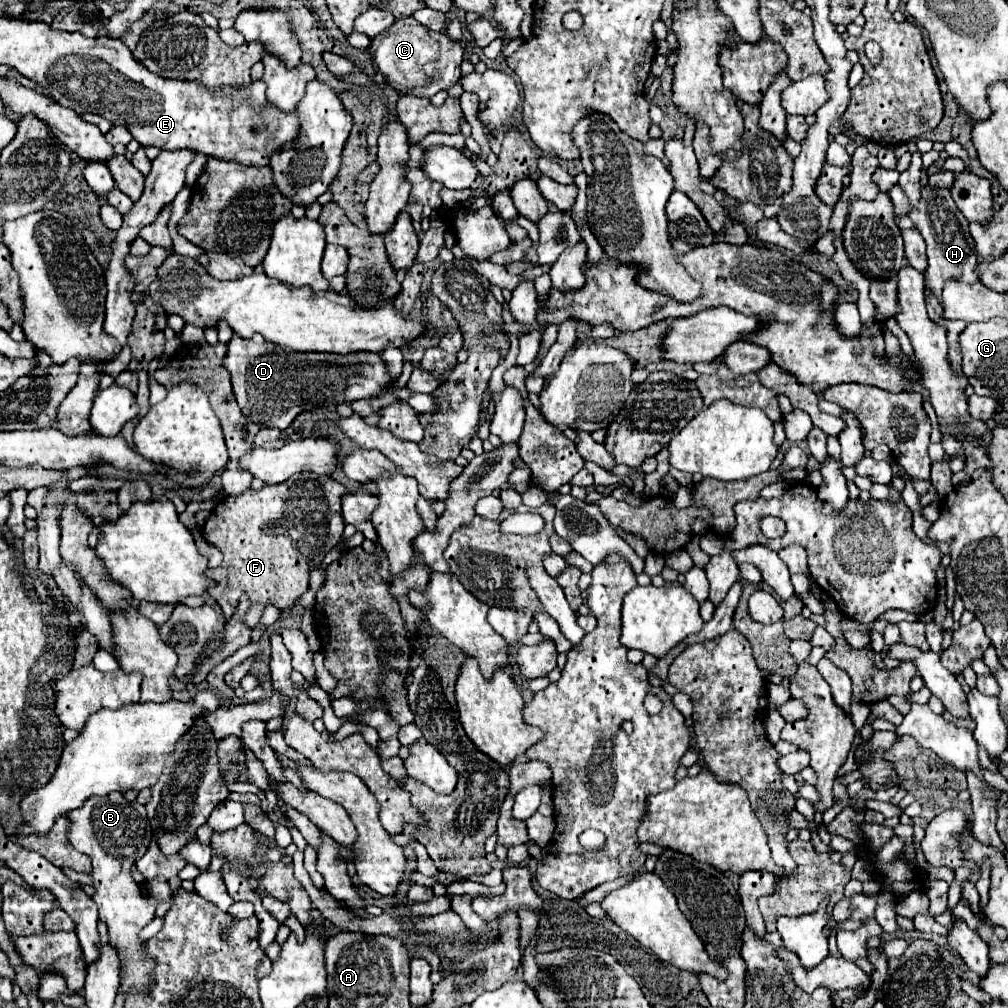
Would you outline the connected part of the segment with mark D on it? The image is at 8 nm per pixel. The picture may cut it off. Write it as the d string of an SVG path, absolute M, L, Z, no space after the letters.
M234 336L228 342L224 366L232 374L234 396L248 422L278 430L286 430L302 410L334 410L344 402L380 396L392 384L392 376L380 354L352 352L340 356L338 362L324 362L322 354L316 362L304 362L298 354L292 358L292 352L276 348L276 344L266 342L262 336L252 336L248 340Z

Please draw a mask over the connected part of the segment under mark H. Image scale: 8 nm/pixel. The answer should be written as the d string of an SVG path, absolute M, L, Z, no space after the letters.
M922 188L922 198L918 206L910 204L908 212L910 220L916 224L920 230L924 242L926 242L926 254L928 254L928 268L924 272L926 276L926 286L940 298L944 280L954 278L954 280L966 280L966 282L976 282L974 266L978 264L976 260L976 244L968 232L968 222L964 220L962 212L954 204L950 190L948 188Z

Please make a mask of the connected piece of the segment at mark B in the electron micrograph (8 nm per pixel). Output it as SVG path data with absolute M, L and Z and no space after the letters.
M110 792L106 796L92 796L92 798L88 798L84 802L84 808L78 808L76 812L70 812L68 816L72 820L72 828L68 832L68 840L70 840L70 844L78 852L84 852L92 860L92 876L94 876L94 888L96 888L96 894L94 894L92 900L98 906L100 920L106 922L106 926L108 926L110 944L114 946L114 950L118 952L118 958L120 958L120 968L118 968L120 970L120 988L118 988L118 992L124 998L130 992L146 994L152 988L152 984L154 984L156 960L148 954L146 940L140 938L140 932L142 932L142 928L146 924L150 924L150 920L154 918L156 906L162 902L162 900L156 900L156 898L144 898L140 888L138 888L138 884L130 876L130 868L134 866L134 862L140 856L144 856L144 852L148 850L148 844L152 840L152 828L148 828L146 810L138 802L126 802L120 792Z

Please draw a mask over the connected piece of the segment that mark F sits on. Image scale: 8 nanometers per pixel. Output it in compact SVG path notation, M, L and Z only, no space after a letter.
M296 474L282 484L264 486L260 492L248 490L244 492L244 496L226 496L222 502L218 502L218 506L214 508L214 512L202 528L202 536L208 544L216 546L224 554L222 564L214 570L208 570L208 578L216 580L216 586L210 588L208 594L220 604L226 620L230 620L230 616L234 614L240 594L244 592L252 600L252 606L246 614L246 624L250 628L254 628L260 622L262 612L268 604L286 610L292 604L296 604L302 594L306 594L310 570L320 566L324 556L342 540L344 520L340 504L342 496L346 494L346 486L336 482L332 476Z

